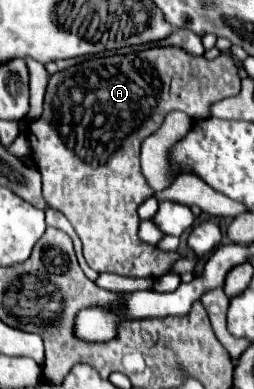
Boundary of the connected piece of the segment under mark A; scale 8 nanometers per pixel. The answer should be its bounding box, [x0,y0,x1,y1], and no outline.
[28,48,238,276]

